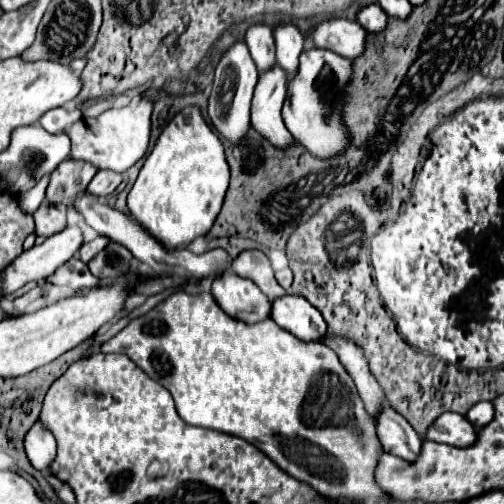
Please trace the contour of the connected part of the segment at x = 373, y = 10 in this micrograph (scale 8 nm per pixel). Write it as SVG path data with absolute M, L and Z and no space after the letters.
M368 5L358 13L358 23L368 33L384 33L388 25L388 15L380 9L380 5Z

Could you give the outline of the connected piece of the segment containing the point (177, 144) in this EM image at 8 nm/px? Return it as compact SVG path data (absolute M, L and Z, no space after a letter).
M186 107L164 127L144 161L128 193L130 217L160 241L164 249L182 249L212 229L222 209L228 179L230 171L218 135L208 127L198 107Z

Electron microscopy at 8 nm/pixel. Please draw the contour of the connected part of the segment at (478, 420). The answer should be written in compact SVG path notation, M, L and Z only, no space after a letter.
M478 401L476 405L472 405L472 409L468 409L466 419L474 425L474 427L484 427L486 423L490 423L494 417L494 407L490 401Z

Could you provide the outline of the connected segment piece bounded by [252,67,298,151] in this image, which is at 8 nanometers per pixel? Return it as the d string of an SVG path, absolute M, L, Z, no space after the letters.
M280 67L260 75L252 99L252 127L276 149L296 147L296 139L288 133L282 119L282 105L286 101L286 75Z

